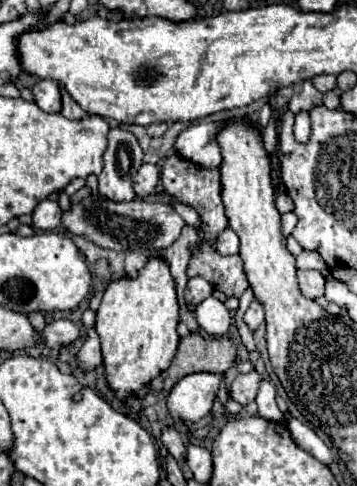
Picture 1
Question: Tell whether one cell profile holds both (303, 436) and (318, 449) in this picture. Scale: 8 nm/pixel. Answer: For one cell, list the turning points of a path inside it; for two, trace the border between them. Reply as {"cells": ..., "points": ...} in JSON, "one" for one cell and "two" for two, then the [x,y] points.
{"cells":"one","points":[[312,441]]}

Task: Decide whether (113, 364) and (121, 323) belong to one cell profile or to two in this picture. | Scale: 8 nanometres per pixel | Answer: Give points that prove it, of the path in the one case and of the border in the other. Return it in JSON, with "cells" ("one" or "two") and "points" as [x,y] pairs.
{"cells":"one","points":[[117,344]]}

